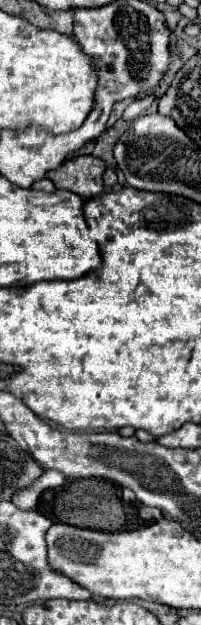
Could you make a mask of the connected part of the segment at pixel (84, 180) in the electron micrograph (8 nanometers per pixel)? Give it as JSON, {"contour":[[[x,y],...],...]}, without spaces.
{"contour":[[[95,156],[67,158],[57,170],[47,172],[47,178],[55,188],[71,190],[83,198],[93,198],[103,192],[105,162]]]}

